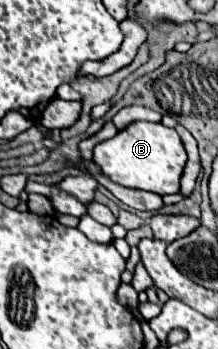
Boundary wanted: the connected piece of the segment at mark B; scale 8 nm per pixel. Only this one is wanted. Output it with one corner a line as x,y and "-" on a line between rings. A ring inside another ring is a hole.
133,122
113,138
105,140
105,144
109,148
103,148
103,154
101,144
95,146
93,162
111,182
130,189
157,192
161,196
179,192
179,178
187,162
187,152
175,128
167,128
161,122
-
169,164
173,164
173,176
169,176
-
149,176
165,176
165,180
149,180

